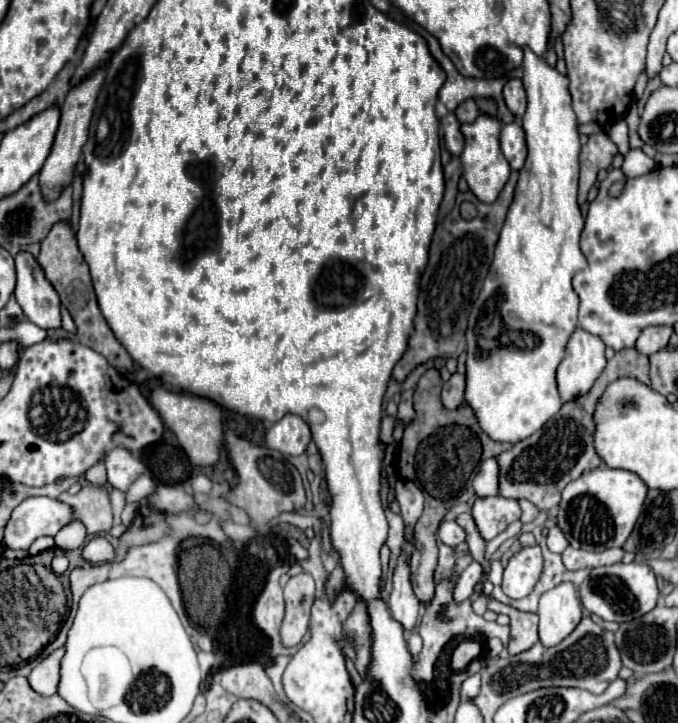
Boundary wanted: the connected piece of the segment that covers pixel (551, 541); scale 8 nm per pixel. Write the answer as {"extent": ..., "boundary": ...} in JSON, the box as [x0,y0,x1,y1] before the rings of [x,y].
{"extent":[548,527,568,553],"boundary":[[[552,527],[548,531],[548,549],[554,553],[562,553],[566,547],[568,547],[568,543],[566,543],[566,537],[562,535],[562,531],[558,527]]]}

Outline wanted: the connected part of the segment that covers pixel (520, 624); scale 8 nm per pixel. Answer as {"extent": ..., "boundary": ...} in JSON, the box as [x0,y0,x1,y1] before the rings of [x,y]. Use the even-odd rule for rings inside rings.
{"extent":[488,597,538,655],"boundary":[[[488,597],[488,609],[494,613],[504,613],[510,617],[510,655],[518,655],[528,651],[534,643],[538,643],[538,615],[522,613],[510,605],[504,605],[492,597]]]}

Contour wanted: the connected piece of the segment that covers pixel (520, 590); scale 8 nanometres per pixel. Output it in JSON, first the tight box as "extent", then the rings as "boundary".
{"extent":[502,545,543,599],"boundary":[[[540,545],[522,547],[508,559],[502,579],[502,591],[512,599],[522,599],[532,593],[542,573],[543,559]]]}

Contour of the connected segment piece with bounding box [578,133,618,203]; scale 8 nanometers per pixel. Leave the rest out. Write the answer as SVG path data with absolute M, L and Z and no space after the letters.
M598 133L598 135L588 137L588 143L582 145L582 151L580 151L578 203L586 201L590 187L596 183L598 171L608 169L616 153L618 153L618 147L610 141L610 137L606 133Z

